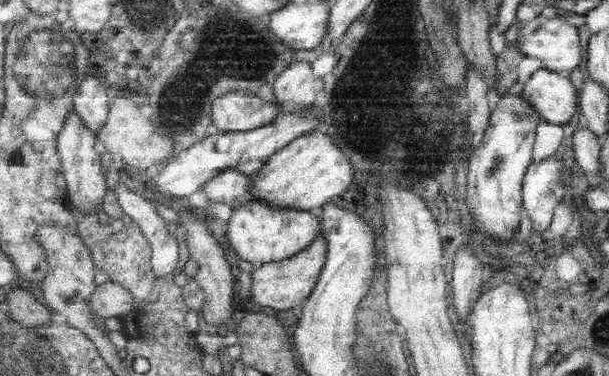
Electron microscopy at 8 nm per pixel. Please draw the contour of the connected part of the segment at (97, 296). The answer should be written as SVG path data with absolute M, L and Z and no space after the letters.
M107 281L96 288L90 300L93 313L103 319L123 317L132 312L132 294L120 284Z

